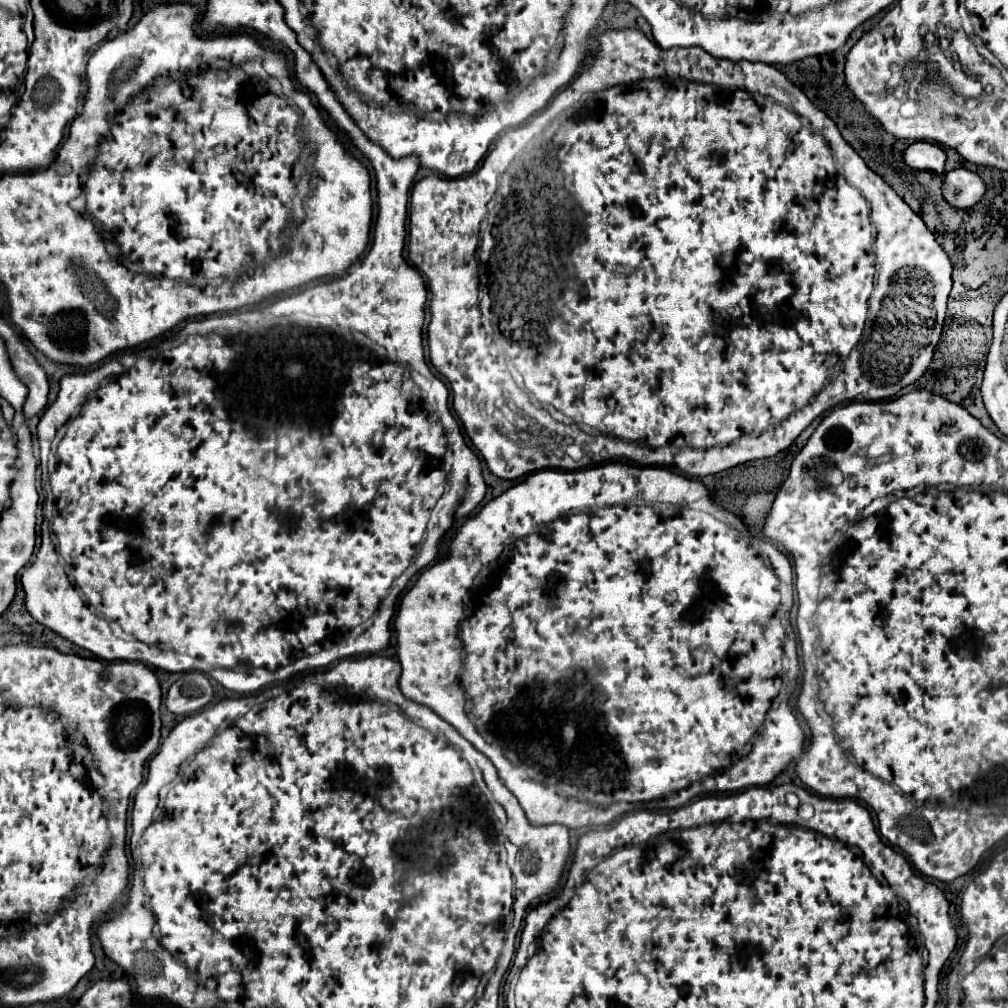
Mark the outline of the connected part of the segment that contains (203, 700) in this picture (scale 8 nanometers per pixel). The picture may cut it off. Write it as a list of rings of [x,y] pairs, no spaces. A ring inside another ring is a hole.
[[[185,672],[167,692],[167,708],[175,716],[191,716],[213,700],[213,686],[201,672]]]

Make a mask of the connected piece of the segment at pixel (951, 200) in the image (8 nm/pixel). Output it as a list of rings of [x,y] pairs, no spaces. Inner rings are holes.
[[[951,170],[943,178],[943,198],[953,208],[965,210],[977,204],[985,194],[983,180],[969,170]]]

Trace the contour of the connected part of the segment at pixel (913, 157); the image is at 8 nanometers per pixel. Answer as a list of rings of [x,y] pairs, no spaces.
[[[913,142],[903,150],[903,162],[913,170],[929,170],[937,176],[945,172],[945,152],[931,142]]]

